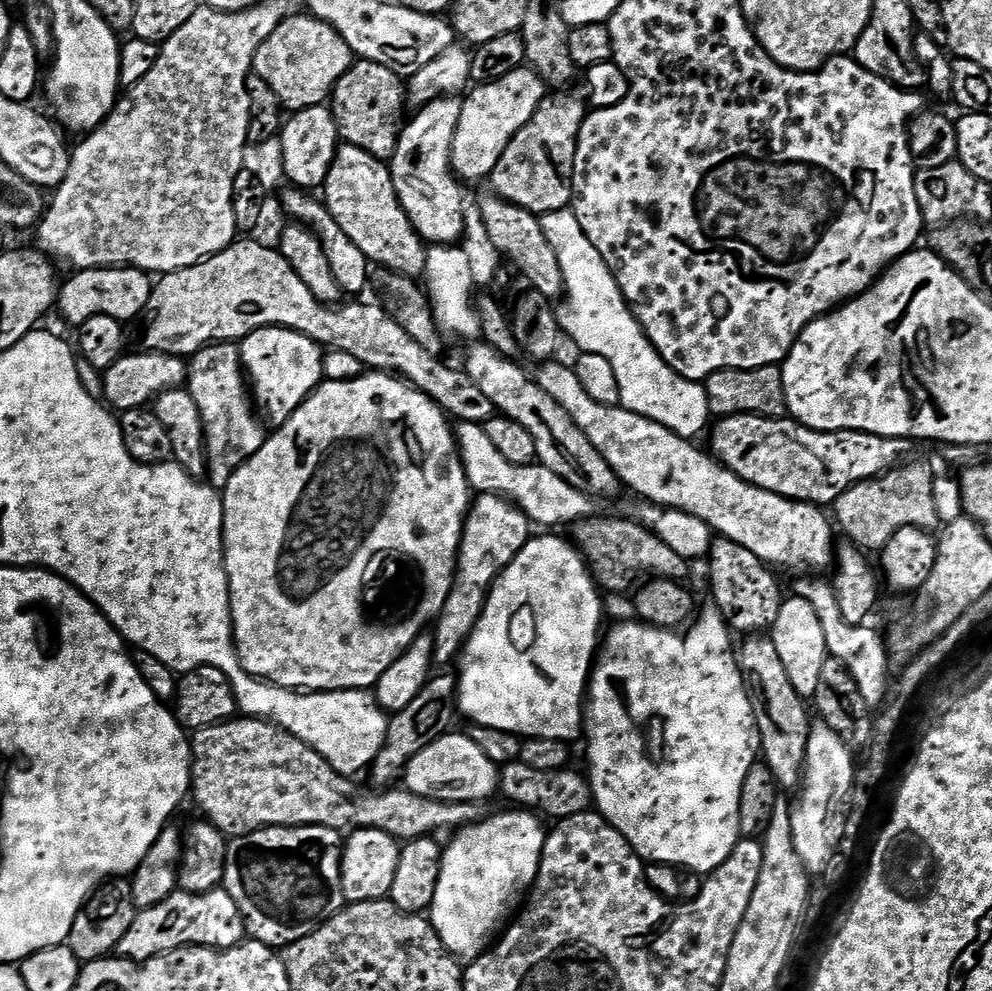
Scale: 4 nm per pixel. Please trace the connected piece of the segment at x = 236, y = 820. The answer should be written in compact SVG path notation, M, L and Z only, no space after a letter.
M233 718L225 720L222 724L214 726L206 726L205 728L195 729L192 741L192 787L190 789L191 799L196 799L196 804L201 808L203 815L208 823L213 824L219 832L224 833L225 837L235 838L245 836L251 832L257 832L263 828L301 828L302 826L322 826L323 828L332 828L336 832L343 833L344 828L347 830L355 830L358 828L373 828L374 830L382 830L386 834L390 834L397 842L407 842L409 840L417 840L423 836L432 836L440 834L443 828L452 828L451 830L459 830L466 828L470 824L477 824L478 821L485 819L486 811L483 803L471 804L470 802L442 802L434 798L426 798L408 791L403 786L392 786L387 790L376 790L376 793L363 792L355 783L355 779L338 774L332 769L320 755L310 746L306 746L298 738L294 738L294 734L290 734L286 730L282 730L277 724L271 724L268 720L253 720L251 718Z

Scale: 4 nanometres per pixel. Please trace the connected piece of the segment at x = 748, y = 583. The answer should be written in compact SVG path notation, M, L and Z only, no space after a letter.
M723 538L713 539L706 557L708 563L708 584L712 587L711 603L719 608L724 620L733 633L764 634L778 618L778 610L786 599L780 593L777 573L763 560L759 560L746 546Z

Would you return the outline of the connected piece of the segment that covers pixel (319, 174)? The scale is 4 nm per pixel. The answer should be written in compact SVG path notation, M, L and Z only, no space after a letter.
M319 104L301 112L291 113L283 121L278 139L282 146L285 181L300 190L323 189L326 174L330 174L334 154L341 143L340 132L336 129L336 120L332 117L331 107Z

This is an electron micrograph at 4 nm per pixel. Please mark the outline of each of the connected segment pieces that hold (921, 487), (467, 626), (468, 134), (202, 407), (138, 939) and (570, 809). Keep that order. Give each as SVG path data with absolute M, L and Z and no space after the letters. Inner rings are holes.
M916 460L905 462L873 480L853 484L836 499L834 524L845 532L847 539L868 554L879 553L880 549L906 526L936 530L941 527L938 512L934 507L934 471L928 464Z
M477 495L471 501L468 517L464 519L464 533L460 539L460 553L456 556L456 574L446 606L435 617L436 632L432 641L435 663L448 664L461 655L464 643L488 601L488 590L504 567L517 556L530 539L530 521L519 508L503 496Z
M527 66L506 74L506 78L491 80L488 84L476 84L463 97L458 130L454 130L451 158L453 173L461 181L491 177L494 166L498 166L498 158L502 158L506 146L510 146L514 134L518 134L518 130L530 122L545 95L544 79Z
M235 343L210 344L187 361L186 387L202 414L204 423L204 454L208 457L207 483L217 490L230 482L234 470L242 466L266 439L266 428L254 411L254 400L246 383L240 349Z
M223 890L215 892L173 892L170 898L163 900L158 906L141 908L134 918L134 926L126 930L122 942L118 942L115 955L122 960L142 961L160 956L163 952L173 952L176 948L218 948L227 950L243 944L246 939L244 919L230 894Z
M517 758L499 769L499 795L504 795L512 803L509 805L520 810L531 810L544 818L549 816L552 822L565 820L574 814L582 814L593 807L592 787L581 773L579 776L575 772L574 768L569 766L562 770L533 770Z

